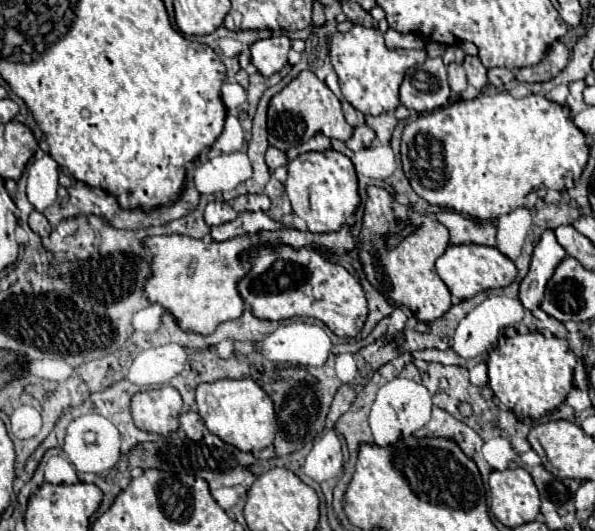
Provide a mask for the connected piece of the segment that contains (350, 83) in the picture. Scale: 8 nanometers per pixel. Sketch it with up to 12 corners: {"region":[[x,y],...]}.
{"region":[[379,29],[331,39],[343,97],[365,115],[395,111],[425,49],[389,49]]}

